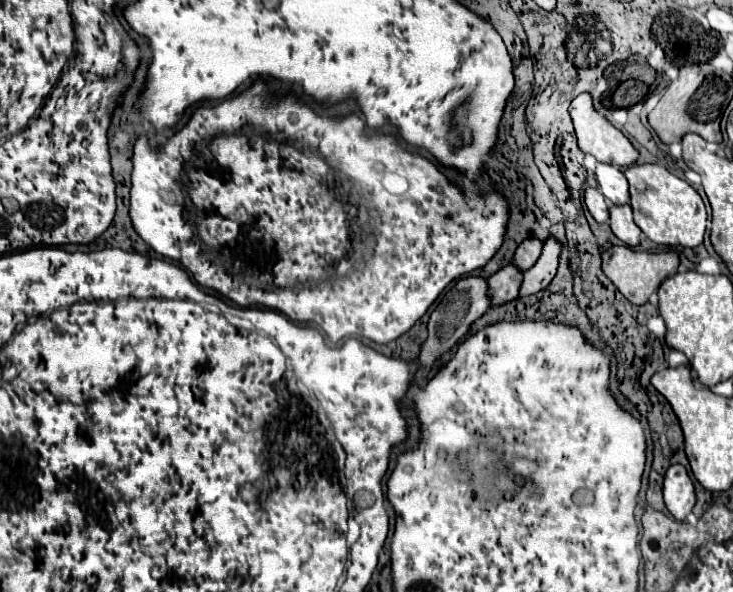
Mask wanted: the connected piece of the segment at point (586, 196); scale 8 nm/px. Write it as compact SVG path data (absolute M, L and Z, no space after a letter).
M587 187L583 191L583 203L587 207L587 211L593 215L593 219L597 223L605 223L609 219L609 211L607 211L607 203L605 203L605 197L597 191L597 189L591 189Z

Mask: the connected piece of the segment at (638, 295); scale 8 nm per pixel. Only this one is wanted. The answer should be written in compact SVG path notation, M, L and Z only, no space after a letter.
M625 245L613 247L613 253L603 253L603 273L611 279L611 283L629 299L633 305L643 305L647 303L649 295L661 285L663 279L671 277L677 273L679 267L679 255L675 251L665 251L665 253L641 253L633 251Z

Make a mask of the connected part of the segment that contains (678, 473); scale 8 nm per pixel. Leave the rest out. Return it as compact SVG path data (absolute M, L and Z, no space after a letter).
M671 465L663 479L663 499L669 513L683 521L695 505L695 487L683 465Z

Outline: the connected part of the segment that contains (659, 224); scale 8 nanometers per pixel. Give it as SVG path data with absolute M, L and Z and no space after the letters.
M631 165L625 177L629 181L633 219L653 243L671 247L697 247L703 243L707 211L701 195L687 181L675 177L663 165Z

